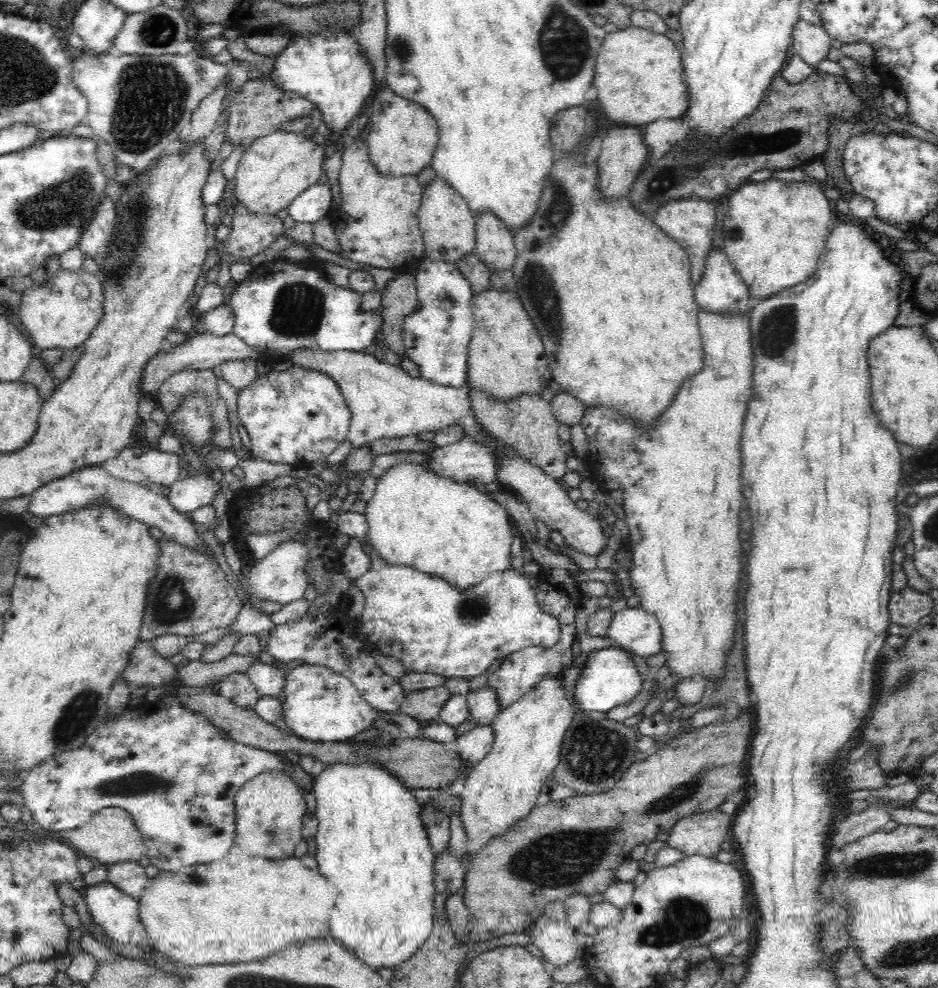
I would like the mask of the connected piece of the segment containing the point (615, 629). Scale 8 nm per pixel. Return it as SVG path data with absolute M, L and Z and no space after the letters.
M628 606L612 614L607 636L638 656L660 652L660 623L654 614L639 606Z

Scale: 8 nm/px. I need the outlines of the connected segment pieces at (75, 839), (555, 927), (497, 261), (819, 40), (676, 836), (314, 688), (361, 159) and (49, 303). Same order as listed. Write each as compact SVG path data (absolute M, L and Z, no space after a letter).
M112 806L99 810L91 821L76 827L74 830L55 833L47 831L46 837L54 838L55 836L67 840L72 848L82 852L83 856L94 860L97 865L101 866L124 861L136 861L138 863L142 856L147 856L147 846L135 825L135 820L127 810L120 807Z
M541 916L528 935L532 943L542 953L542 961L556 967L566 966L578 957L578 942L576 941L576 930L570 929L565 921L553 922L545 916Z
M494 213L475 217L476 246L473 253L493 273L511 271L517 257L513 234Z
M800 19L793 26L790 53L800 56L810 67L818 71L821 62L828 58L832 49L829 34L821 26Z
M719 808L709 810L702 814L695 814L678 820L668 831L666 845L682 852L686 857L692 855L714 856L719 850L718 846L724 842L724 838L730 836L732 817L726 817Z
M303 663L284 673L282 718L296 737L314 742L344 742L381 719L378 710L361 697L361 691L352 681L325 666Z
M365 143L348 145L342 156L342 165L338 177L342 201L337 208L330 210L329 219L334 227L340 254L360 264L370 264L376 268L392 270L396 266L404 266L423 257L422 235L419 229L419 208L423 197L423 188L420 187L416 175L400 175L388 177L380 174L368 160Z
M85 269L78 272L60 270L56 276L48 276L48 282L44 286L26 290L19 308L20 320L38 348L72 350L82 346L103 315L103 287Z

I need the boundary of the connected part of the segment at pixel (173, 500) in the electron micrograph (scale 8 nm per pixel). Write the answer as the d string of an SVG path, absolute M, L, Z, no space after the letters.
M208 473L201 475L194 478L188 476L169 486L168 502L181 515L186 515L201 506L210 505L214 492L220 489L220 484L216 479L210 478Z

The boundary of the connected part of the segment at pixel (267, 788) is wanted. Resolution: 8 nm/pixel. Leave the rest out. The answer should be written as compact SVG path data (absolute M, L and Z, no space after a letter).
M270 771L257 774L244 783L234 798L234 845L244 853L265 859L294 857L296 844L303 838L303 817L310 800L300 794L294 780L287 773Z

